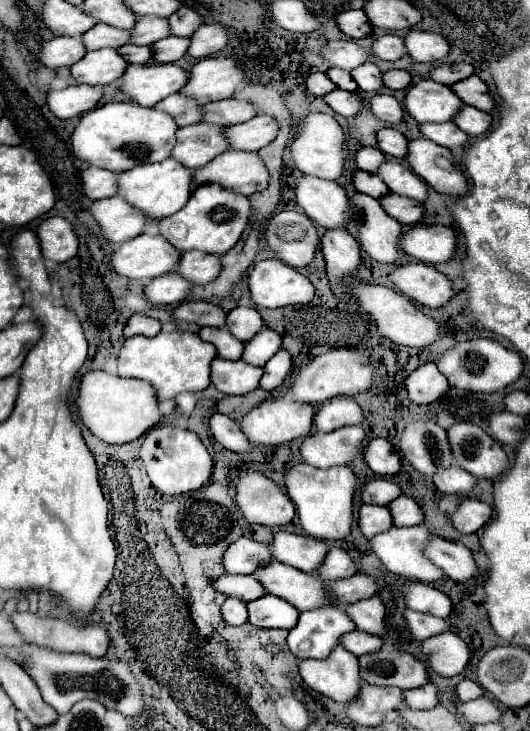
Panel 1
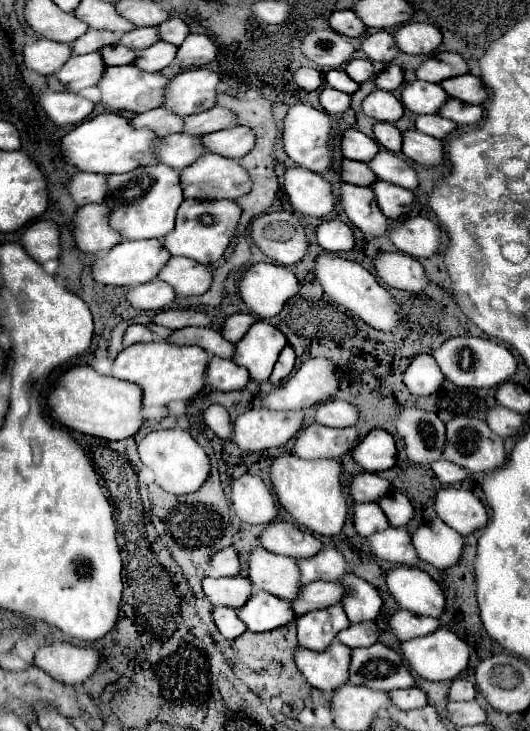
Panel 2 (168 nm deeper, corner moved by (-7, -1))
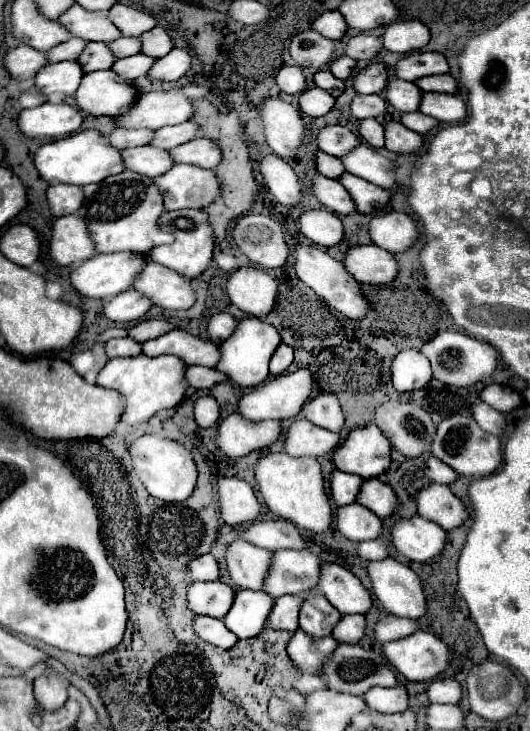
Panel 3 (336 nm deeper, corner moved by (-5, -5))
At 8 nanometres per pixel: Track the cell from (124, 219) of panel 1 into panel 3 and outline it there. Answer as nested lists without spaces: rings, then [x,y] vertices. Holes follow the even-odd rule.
[[[70,214],[56,218],[50,240],[50,258],[56,264],[76,266],[94,254],[98,254],[98,250],[94,248],[94,240],[90,240],[90,232],[86,232],[82,216]]]

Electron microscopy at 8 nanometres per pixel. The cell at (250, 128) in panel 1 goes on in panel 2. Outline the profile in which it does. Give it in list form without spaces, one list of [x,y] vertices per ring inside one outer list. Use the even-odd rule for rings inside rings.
[[[234,126],[234,128],[220,130],[220,132],[204,134],[200,138],[200,144],[206,152],[238,160],[240,156],[246,156],[252,150],[254,136],[252,136],[252,132],[248,132],[248,128]]]

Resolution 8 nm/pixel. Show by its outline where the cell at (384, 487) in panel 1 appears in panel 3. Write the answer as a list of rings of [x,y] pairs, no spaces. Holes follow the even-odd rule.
[[[334,470],[332,472],[332,484],[330,484],[334,504],[336,506],[346,506],[346,504],[356,502],[360,486],[362,486],[362,478],[360,476]]]

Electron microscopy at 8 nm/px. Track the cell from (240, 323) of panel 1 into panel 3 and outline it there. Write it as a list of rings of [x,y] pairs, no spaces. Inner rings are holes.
[[[226,312],[214,314],[214,316],[210,318],[210,322],[208,322],[208,334],[210,334],[210,340],[212,340],[214,344],[220,346],[226,338],[232,336],[234,328],[236,328],[234,316],[230,316],[230,314],[226,314]]]

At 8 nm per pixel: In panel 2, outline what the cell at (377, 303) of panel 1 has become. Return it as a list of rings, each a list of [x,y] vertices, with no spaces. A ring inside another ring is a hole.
[[[324,252],[320,256],[316,256],[314,260],[314,276],[316,280],[320,282],[322,290],[340,306],[344,306],[354,318],[360,318],[364,320],[366,324],[370,324],[372,328],[376,330],[392,330],[398,320],[400,320],[400,314],[398,314],[398,304],[396,300],[392,298],[390,292],[386,292],[374,274],[370,274],[362,264],[358,262],[352,262],[352,260],[346,260],[342,256],[336,256],[336,254],[330,254],[330,252]]]

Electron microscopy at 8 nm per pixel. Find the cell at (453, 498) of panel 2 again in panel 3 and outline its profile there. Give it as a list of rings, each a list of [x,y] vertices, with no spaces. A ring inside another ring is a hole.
[[[430,484],[422,488],[416,496],[416,504],[418,514],[422,514],[426,520],[438,522],[438,526],[442,526],[446,532],[460,528],[468,520],[468,508],[444,484]]]

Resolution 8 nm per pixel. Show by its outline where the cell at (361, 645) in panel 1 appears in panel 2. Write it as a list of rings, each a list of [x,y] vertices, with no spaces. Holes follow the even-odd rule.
[[[358,622],[350,624],[346,630],[338,634],[338,640],[346,644],[348,648],[360,648],[360,646],[372,646],[378,642],[378,628],[376,622]]]

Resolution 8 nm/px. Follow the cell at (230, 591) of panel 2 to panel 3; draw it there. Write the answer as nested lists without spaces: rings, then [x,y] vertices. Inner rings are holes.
[[[194,582],[188,588],[188,606],[194,614],[204,614],[212,618],[224,618],[234,602],[236,592],[230,584],[216,582]]]

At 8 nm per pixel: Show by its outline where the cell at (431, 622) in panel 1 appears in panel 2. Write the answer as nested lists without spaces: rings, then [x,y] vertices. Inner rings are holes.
[[[398,610],[390,618],[390,628],[398,640],[410,640],[416,636],[424,636],[428,632],[434,632],[438,628],[438,620],[428,618],[428,616],[414,616],[412,612]]]

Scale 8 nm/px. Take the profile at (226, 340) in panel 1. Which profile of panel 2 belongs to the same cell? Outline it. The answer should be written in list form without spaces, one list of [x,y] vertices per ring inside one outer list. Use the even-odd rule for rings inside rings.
[[[180,328],[174,330],[166,338],[166,342],[176,346],[184,346],[184,344],[200,346],[210,356],[218,356],[218,358],[232,358],[232,346],[234,346],[228,340],[224,340],[220,332],[214,328]]]

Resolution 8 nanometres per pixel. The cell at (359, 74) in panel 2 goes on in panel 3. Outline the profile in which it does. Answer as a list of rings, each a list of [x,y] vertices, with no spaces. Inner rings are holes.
[[[342,56],[342,58],[338,58],[338,60],[334,60],[330,64],[330,72],[340,80],[348,80],[352,76],[352,72],[354,72],[354,66],[356,66],[356,62],[352,58]]]

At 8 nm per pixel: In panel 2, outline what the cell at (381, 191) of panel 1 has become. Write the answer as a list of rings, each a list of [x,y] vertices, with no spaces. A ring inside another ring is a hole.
[[[342,160],[342,172],[340,178],[344,182],[356,184],[356,186],[370,186],[372,180],[376,180],[376,176],[372,176],[372,170],[364,164],[364,162],[356,162],[356,160]]]

